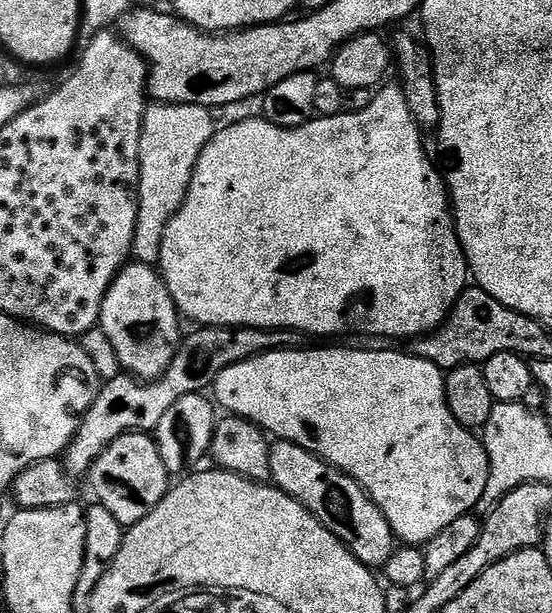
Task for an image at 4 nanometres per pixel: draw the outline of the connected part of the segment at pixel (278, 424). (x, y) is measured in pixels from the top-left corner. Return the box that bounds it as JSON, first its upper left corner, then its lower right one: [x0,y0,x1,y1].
[212,347,490,544]

